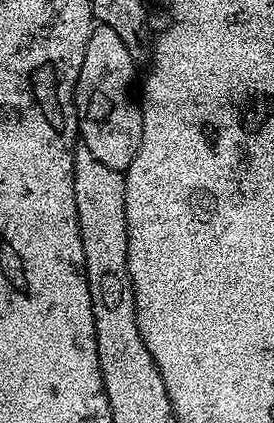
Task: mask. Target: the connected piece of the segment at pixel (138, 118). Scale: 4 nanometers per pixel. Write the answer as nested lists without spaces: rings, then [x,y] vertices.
[[[98,24],[93,27],[76,81],[77,133],[96,160],[108,168],[124,172],[141,146],[142,114],[139,101],[131,94],[136,60],[118,37],[114,28]]]

